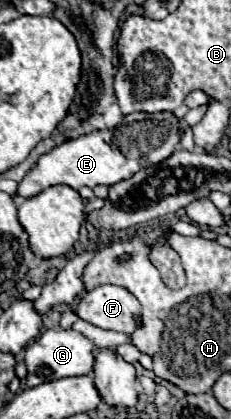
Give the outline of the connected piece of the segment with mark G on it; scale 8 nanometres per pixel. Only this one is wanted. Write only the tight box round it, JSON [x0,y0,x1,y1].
[25,329,93,387]

